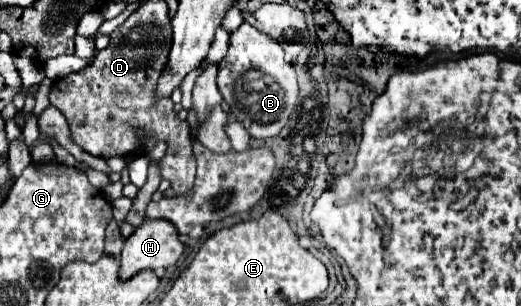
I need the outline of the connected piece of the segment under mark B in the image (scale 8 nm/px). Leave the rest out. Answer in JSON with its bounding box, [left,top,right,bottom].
[218,23,298,139]

